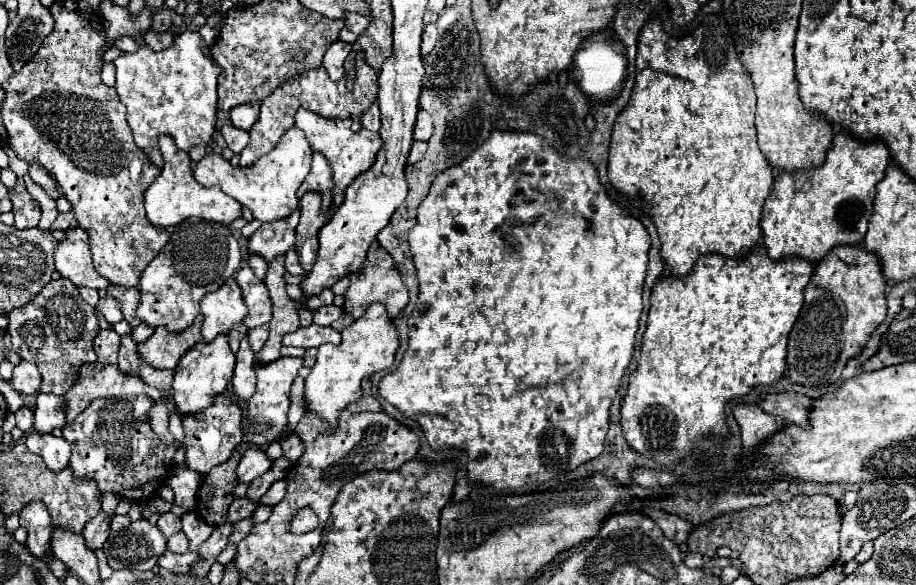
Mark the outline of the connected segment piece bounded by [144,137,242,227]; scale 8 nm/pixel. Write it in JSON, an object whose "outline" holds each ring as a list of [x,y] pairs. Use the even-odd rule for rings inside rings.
{"outline":[[[160,137],[160,151],[164,155],[164,167],[162,167],[160,175],[154,179],[154,183],[144,193],[146,217],[154,227],[178,225],[188,217],[200,217],[200,219],[230,225],[234,219],[238,219],[242,215],[238,201],[234,201],[230,195],[222,193],[218,187],[200,185],[192,177],[190,157],[186,151],[182,151],[174,145],[172,137]]]}

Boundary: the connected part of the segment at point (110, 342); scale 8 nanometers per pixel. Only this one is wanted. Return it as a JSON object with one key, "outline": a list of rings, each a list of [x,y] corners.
{"outline":[[[100,329],[100,333],[94,339],[94,351],[98,355],[98,361],[116,363],[118,347],[120,347],[120,335],[112,329]]]}

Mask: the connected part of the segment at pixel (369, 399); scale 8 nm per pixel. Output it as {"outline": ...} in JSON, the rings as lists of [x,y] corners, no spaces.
{"outline":[[[370,379],[362,381],[364,395],[362,395],[362,397],[360,397],[356,403],[348,405],[348,411],[352,411],[352,413],[362,413],[362,411],[382,411],[382,407],[380,407],[380,401],[372,397],[372,389],[370,389],[370,387],[372,387]]]}

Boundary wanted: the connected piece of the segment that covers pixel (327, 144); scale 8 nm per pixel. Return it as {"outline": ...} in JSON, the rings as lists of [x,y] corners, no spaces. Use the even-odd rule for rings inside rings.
{"outline":[[[298,109],[298,113],[296,113],[296,127],[306,133],[312,149],[324,153],[326,159],[330,161],[330,165],[334,167],[334,189],[332,189],[332,197],[334,197],[334,203],[336,205],[340,203],[346,187],[360,173],[364,173],[366,169],[372,167],[372,163],[376,161],[376,153],[382,147],[382,141],[380,141],[380,135],[378,133],[372,133],[368,129],[360,129],[358,133],[354,133],[350,129],[350,125],[352,125],[350,119],[324,119],[324,117],[318,117],[316,113],[310,113],[308,109]]]}

